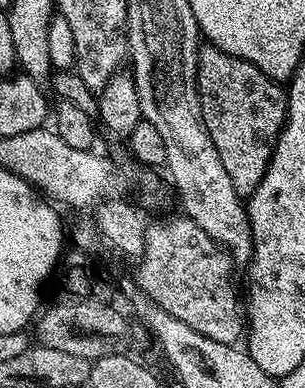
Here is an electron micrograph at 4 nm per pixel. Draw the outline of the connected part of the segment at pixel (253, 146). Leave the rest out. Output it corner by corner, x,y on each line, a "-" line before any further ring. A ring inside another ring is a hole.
208,44
197,52
197,91
203,124
219,151
223,168
227,168
227,176
231,176
231,184
235,184
235,192
242,196
253,194
267,172
285,126
286,91
259,72
255,64

